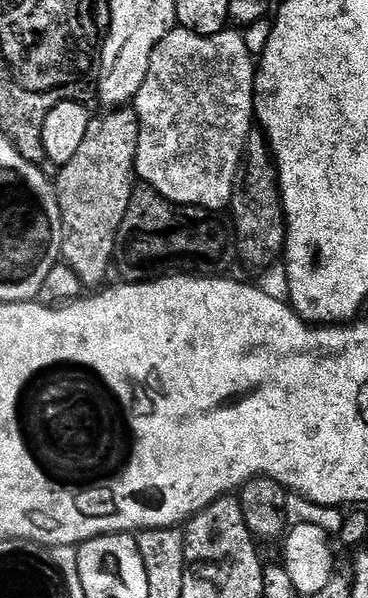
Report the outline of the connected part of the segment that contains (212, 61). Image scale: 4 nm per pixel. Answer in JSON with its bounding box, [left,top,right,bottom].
[134,28,258,212]

